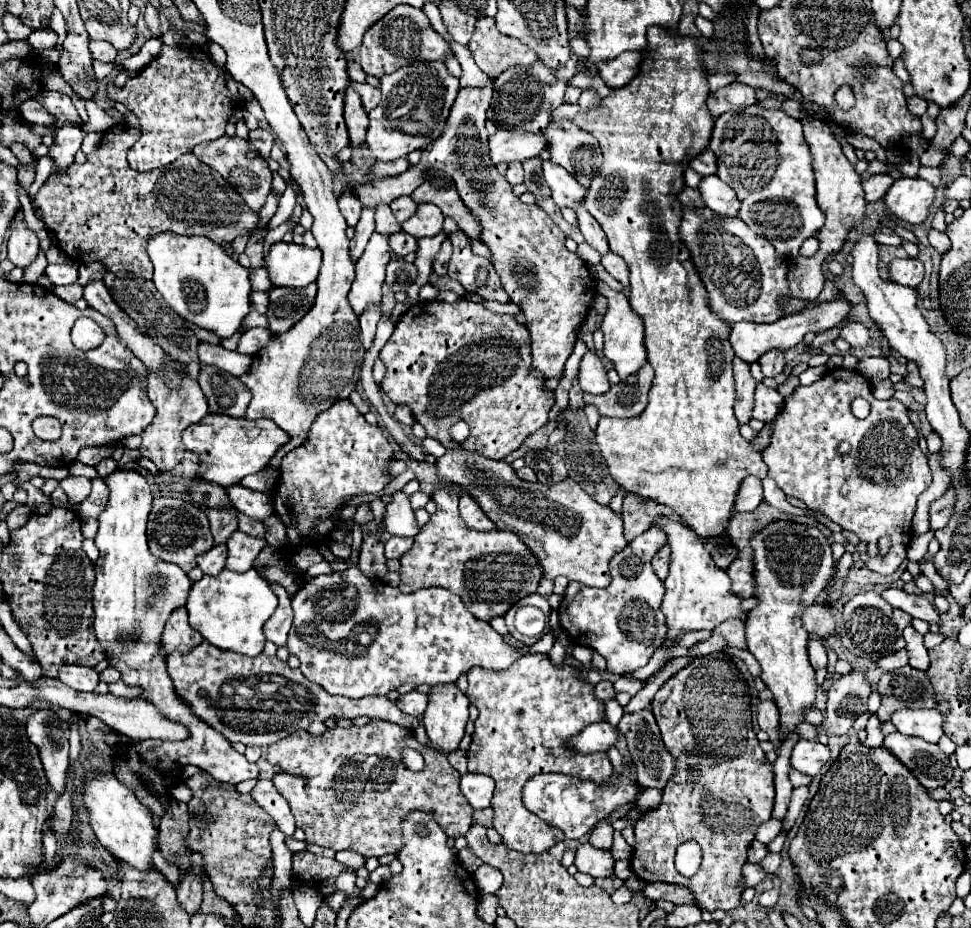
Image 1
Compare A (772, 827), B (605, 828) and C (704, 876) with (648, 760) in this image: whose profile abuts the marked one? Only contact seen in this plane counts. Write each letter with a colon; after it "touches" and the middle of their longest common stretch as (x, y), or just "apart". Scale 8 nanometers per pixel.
A: apart
B: apart
C: touches (664, 745)

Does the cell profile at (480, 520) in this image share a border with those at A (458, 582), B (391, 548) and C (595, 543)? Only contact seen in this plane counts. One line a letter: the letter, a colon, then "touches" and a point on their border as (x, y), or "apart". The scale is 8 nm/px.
A: touches (464, 520)
B: apart
C: touches (480, 506)

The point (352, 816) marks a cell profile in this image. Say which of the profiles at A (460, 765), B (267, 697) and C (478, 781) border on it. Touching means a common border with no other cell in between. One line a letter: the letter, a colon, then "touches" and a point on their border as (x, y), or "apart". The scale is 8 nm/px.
A: touches (452, 765)
B: touches (393, 723)
C: touches (463, 795)

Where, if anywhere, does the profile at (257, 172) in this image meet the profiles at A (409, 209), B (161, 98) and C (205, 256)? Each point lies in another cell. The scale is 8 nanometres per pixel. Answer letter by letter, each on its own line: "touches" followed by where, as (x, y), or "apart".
A: apart
B: touches (206, 141)
C: apart

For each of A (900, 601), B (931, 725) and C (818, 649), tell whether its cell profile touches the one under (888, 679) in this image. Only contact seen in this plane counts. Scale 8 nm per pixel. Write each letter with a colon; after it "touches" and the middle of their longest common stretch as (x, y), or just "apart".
A: apart
B: touches (911, 708)
C: apart

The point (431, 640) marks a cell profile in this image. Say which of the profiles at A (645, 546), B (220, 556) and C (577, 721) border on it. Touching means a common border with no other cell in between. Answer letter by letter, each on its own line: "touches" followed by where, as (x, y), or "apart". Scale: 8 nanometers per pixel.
A: touches (558, 620)
B: apart
C: touches (509, 665)

